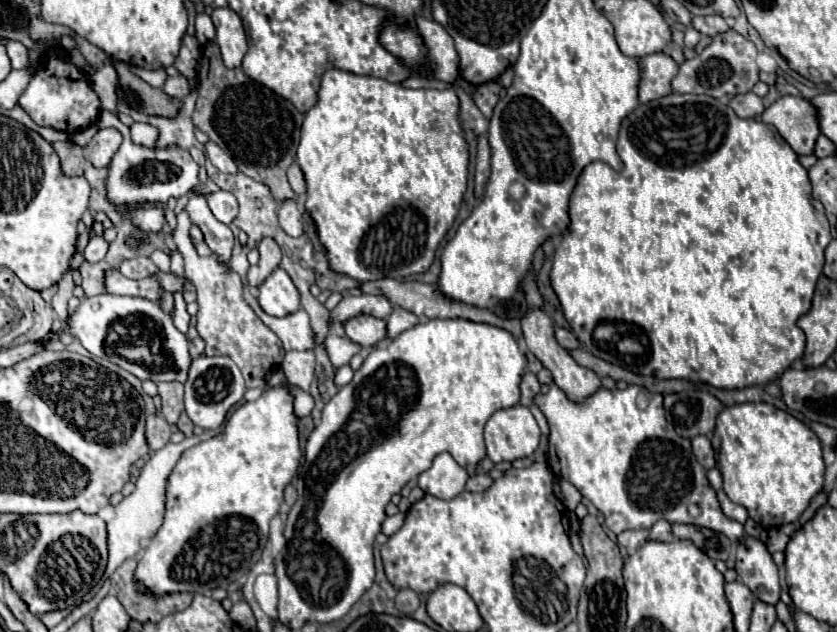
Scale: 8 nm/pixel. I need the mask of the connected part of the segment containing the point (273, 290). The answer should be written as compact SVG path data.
M277 267L261 285L257 301L267 315L285 317L299 309L299 291L293 285L291 277Z

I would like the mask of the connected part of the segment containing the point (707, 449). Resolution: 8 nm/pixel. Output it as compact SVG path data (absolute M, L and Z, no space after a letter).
M697 435L693 441L693 451L697 455L697 459L703 463L705 469L715 467L715 449L711 445L711 439L707 435Z

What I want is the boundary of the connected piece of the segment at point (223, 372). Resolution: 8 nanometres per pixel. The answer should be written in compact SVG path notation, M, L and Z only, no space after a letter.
M197 357L193 359L185 381L185 411L195 425L203 429L217 429L223 425L227 411L243 399L245 391L243 375L229 357Z

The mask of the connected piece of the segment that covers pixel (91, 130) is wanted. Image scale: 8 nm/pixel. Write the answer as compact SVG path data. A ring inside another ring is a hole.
M91 125L91 127L87 127L87 129L83 129L83 131L75 133L75 135L71 135L71 139L75 139L77 145L85 147L85 145L91 141L91 137L93 137L95 133L97 133L97 125Z

